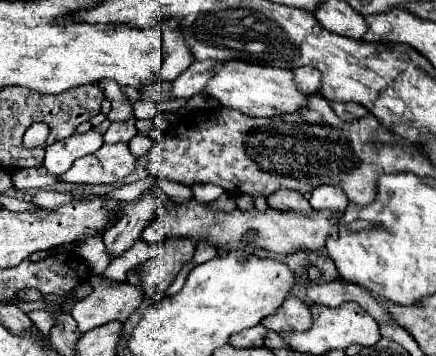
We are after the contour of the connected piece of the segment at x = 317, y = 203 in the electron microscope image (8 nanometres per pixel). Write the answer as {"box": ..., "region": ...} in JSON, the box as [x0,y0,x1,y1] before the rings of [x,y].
{"box":[310,185,348,215],"region":[[[324,185],[324,187],[318,187],[312,191],[310,205],[314,211],[332,211],[336,215],[338,213],[342,215],[348,205],[348,199],[342,193],[342,189],[334,187],[334,185]]]}

